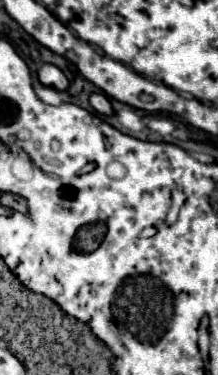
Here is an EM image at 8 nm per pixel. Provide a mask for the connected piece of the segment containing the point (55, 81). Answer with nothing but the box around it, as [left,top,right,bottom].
[38,63,68,91]

